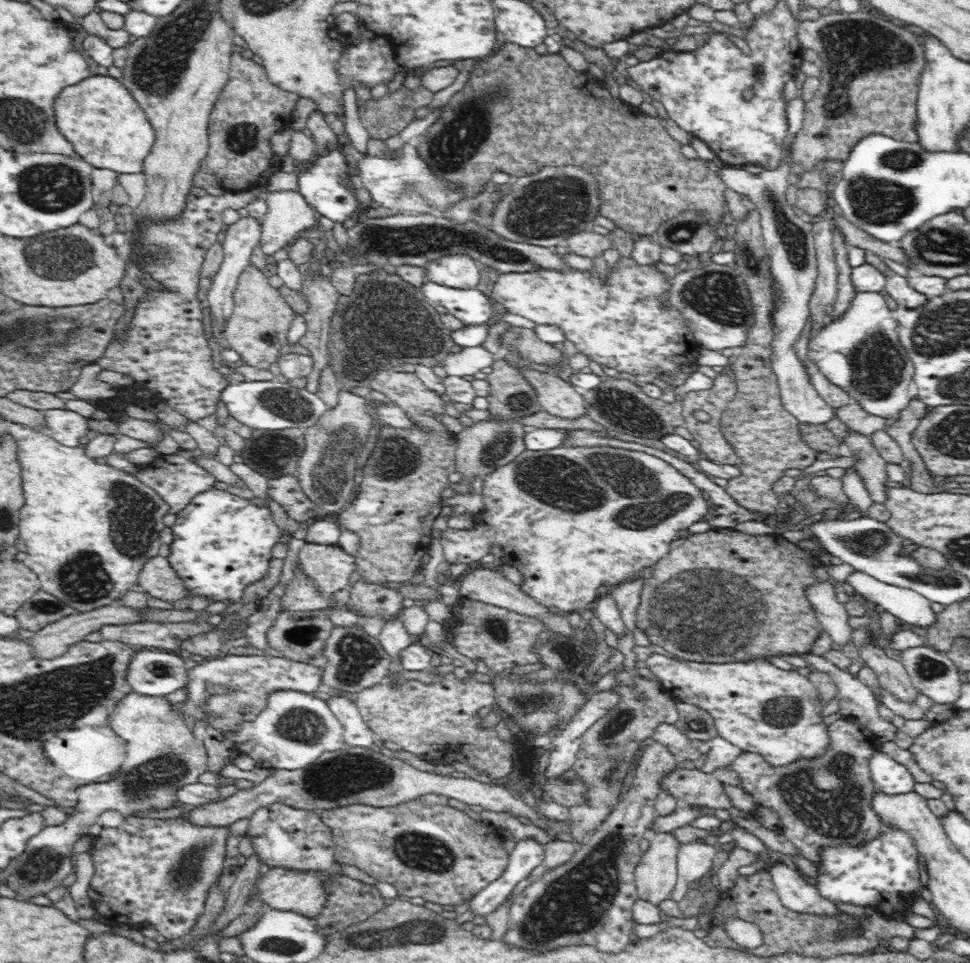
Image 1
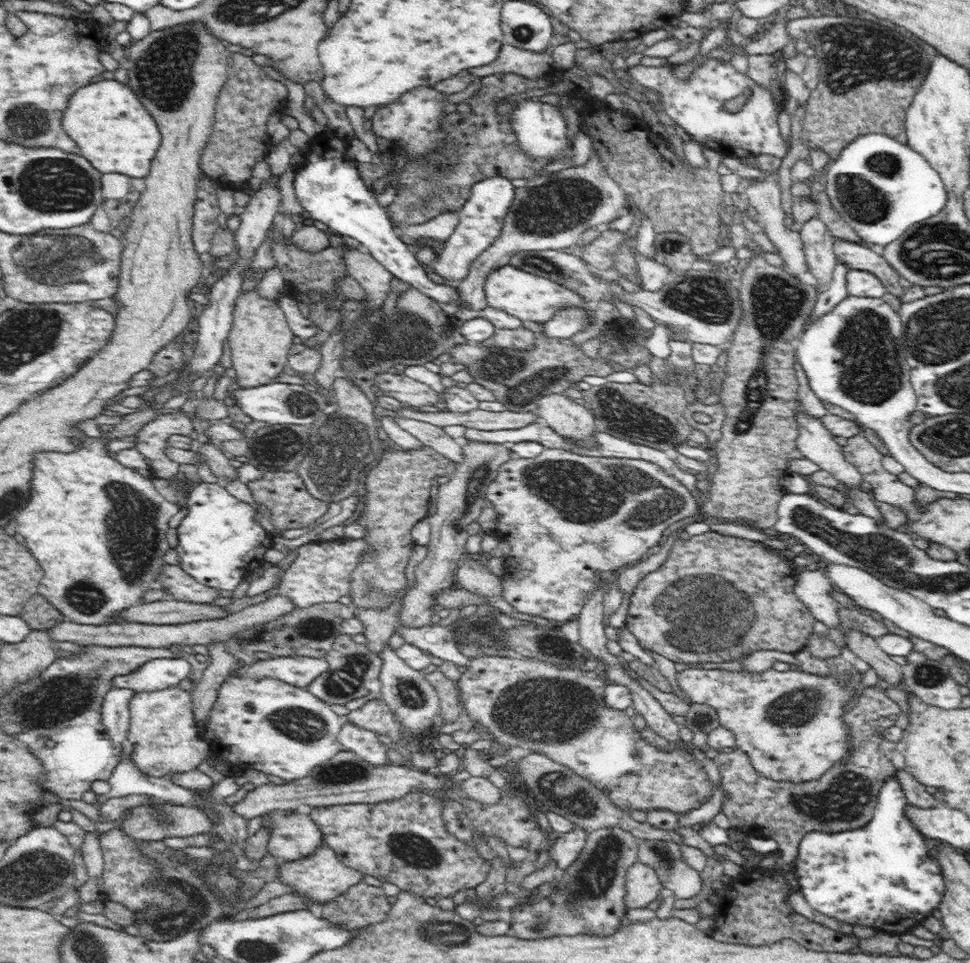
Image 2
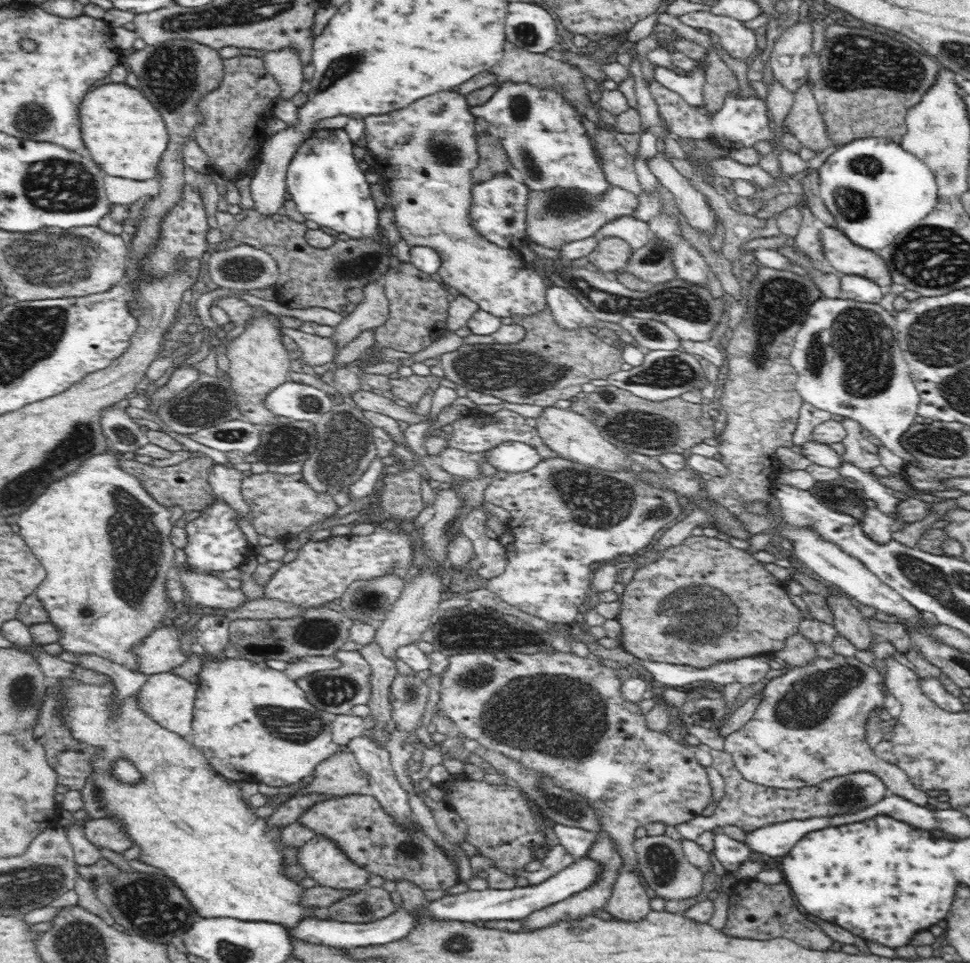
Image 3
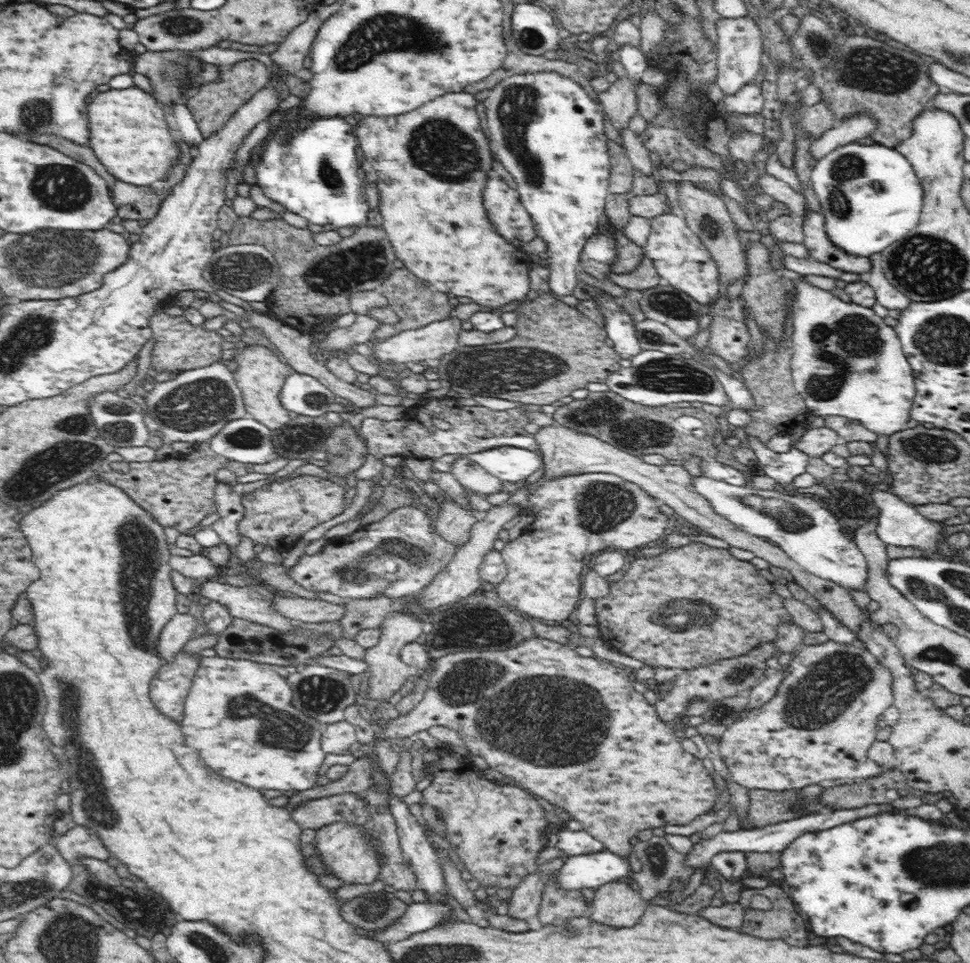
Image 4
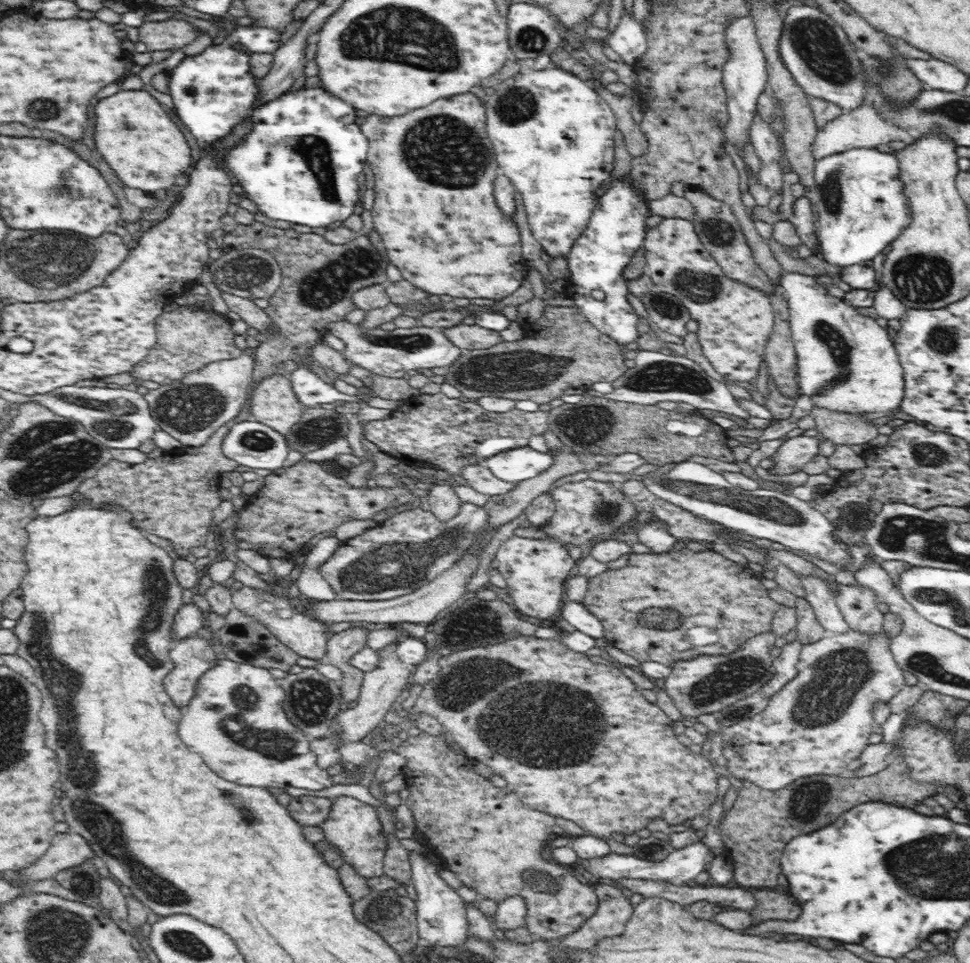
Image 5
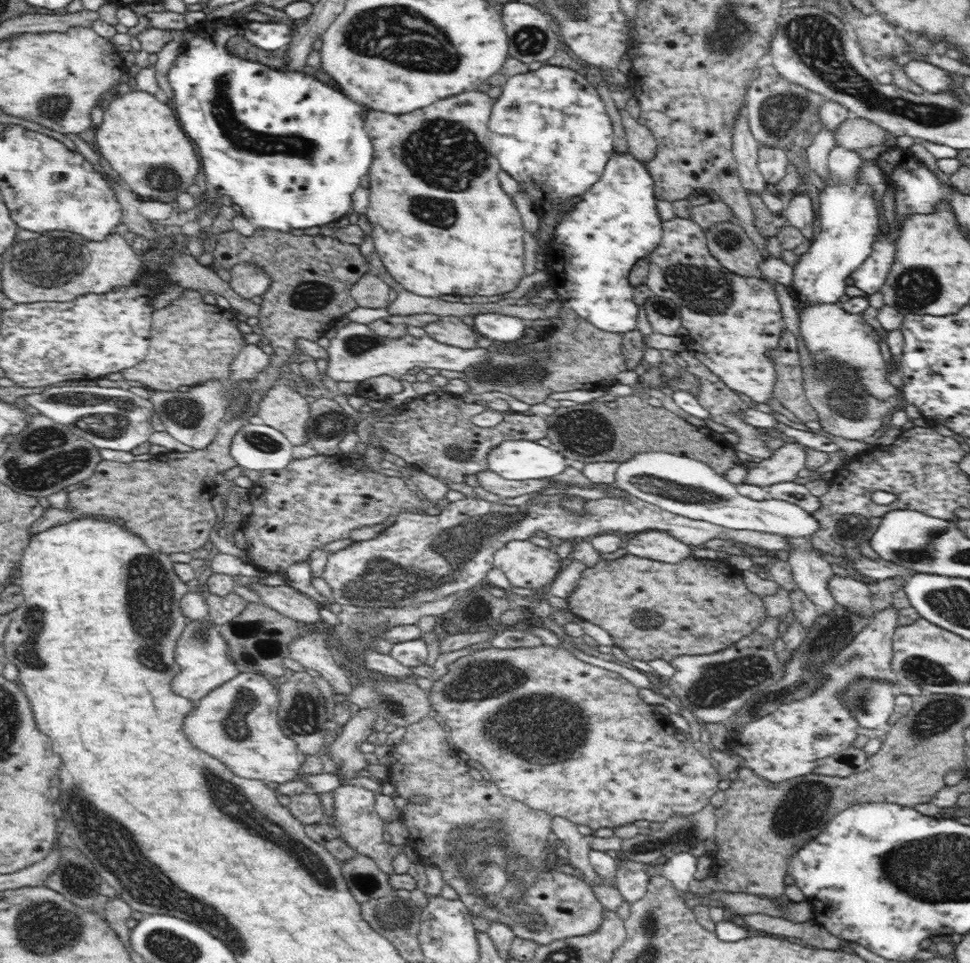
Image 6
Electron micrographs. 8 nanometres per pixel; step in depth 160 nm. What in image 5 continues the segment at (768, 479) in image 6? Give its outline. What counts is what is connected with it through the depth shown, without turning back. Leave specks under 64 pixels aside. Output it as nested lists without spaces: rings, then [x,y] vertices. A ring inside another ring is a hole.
[[[798,435],[784,441],[772,455],[775,466],[769,472],[782,476],[802,471],[806,462],[820,455],[820,440],[821,437]]]

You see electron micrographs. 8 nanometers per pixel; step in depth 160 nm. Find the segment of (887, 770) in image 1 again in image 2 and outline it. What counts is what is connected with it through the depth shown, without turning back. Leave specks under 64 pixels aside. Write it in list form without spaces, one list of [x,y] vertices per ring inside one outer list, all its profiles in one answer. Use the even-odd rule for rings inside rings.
[[[892,775],[882,783],[874,816],[862,830],[830,834],[806,832],[800,840],[793,871],[797,876],[799,890],[815,911],[852,926],[862,924],[892,934],[903,934],[919,927],[935,908],[939,908],[945,889],[942,871],[936,857],[928,855],[923,834],[904,817],[906,804],[908,801],[904,789],[898,777]]]

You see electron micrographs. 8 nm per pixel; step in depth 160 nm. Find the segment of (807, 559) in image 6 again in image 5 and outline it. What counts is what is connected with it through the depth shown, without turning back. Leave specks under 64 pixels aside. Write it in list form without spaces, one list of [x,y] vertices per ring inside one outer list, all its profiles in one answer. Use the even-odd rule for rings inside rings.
[[[803,574],[798,577],[806,591],[805,598],[814,609],[816,619],[826,630],[826,634],[846,634],[850,631],[850,625],[846,623],[844,616],[840,613],[827,580],[820,576],[803,576]]]

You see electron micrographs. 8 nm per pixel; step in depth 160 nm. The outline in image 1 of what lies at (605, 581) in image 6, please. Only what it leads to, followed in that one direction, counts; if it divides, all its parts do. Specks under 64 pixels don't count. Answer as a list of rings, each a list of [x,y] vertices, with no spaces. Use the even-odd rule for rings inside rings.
[[[722,528],[711,529],[704,532],[704,534],[694,534],[686,539],[677,539],[672,544],[669,554],[664,559],[658,560],[650,568],[650,576],[645,575],[644,577],[645,583],[642,584],[641,604],[637,611],[637,625],[641,630],[644,630],[651,644],[662,646],[666,652],[671,652],[675,657],[694,662],[747,662],[752,658],[778,656],[779,654],[804,655],[810,652],[812,644],[814,644],[820,632],[823,631],[818,616],[815,616],[814,608],[806,599],[806,588],[810,588],[810,584],[820,580],[814,575],[814,568],[821,565],[818,556],[806,554],[798,544],[792,541],[788,542],[780,535],[751,536],[734,529]]]

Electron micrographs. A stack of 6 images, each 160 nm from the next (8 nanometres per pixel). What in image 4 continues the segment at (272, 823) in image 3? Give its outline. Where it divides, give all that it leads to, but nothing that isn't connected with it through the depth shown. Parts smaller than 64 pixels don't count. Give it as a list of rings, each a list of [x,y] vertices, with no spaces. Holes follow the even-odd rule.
[[[538,636],[526,638],[522,644],[506,650],[472,650],[441,656],[436,659],[423,700],[414,709],[389,720],[379,731],[376,729],[372,742],[362,744],[356,760],[340,780],[296,791],[287,797],[285,807],[291,810],[302,802],[337,794],[363,794],[373,784],[372,764],[377,761],[364,755],[375,752],[378,739],[395,743],[398,738],[415,737],[420,730],[443,726],[458,732],[468,752],[483,757],[489,768],[513,778],[522,788],[526,787],[528,792],[534,792],[554,807],[564,809],[585,831],[602,842],[606,850],[628,860],[633,852],[630,838],[638,832],[668,825],[684,826],[710,812],[718,796],[713,776],[703,760],[685,752],[680,739],[674,735],[675,727],[658,718],[655,705],[650,705],[644,695],[632,687],[632,677],[623,667],[595,656],[580,656],[570,645]]]

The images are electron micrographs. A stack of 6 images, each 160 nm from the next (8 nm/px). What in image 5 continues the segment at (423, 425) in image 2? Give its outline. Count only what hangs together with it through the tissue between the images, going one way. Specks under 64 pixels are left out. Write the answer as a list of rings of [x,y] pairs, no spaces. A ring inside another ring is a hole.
[[[480,464],[464,466],[462,478],[466,480],[466,486],[488,497],[507,494],[518,486],[499,480],[490,469],[482,467]]]

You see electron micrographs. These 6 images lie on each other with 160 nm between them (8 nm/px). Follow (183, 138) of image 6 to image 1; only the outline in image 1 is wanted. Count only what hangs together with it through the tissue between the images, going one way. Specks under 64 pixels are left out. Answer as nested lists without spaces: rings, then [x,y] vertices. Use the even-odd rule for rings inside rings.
[[[90,75],[80,84],[68,86],[58,94],[54,112],[58,130],[88,164],[94,168],[136,174],[142,172],[144,158],[148,156],[156,136],[142,108],[124,86],[110,75]]]

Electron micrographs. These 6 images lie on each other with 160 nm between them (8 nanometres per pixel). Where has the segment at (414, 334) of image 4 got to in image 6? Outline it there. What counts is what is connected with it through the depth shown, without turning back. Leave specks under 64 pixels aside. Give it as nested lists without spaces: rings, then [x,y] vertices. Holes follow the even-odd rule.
[[[350,321],[336,328],[336,336],[330,340],[328,351],[327,375],[336,382],[362,383],[366,378],[389,374],[400,379],[412,368],[436,368],[436,370],[466,370],[469,366],[489,361],[488,349],[461,349],[438,342],[430,336],[414,337],[409,333],[397,339],[374,333],[370,327],[360,322]]]

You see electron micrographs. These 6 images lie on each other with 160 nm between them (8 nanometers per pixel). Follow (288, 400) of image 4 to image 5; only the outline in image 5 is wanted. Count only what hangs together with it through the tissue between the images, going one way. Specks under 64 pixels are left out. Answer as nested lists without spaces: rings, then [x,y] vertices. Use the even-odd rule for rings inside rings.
[[[304,366],[291,373],[291,385],[298,402],[307,407],[334,407],[339,400],[352,402],[355,397],[340,393],[333,385],[324,382],[317,374]]]

